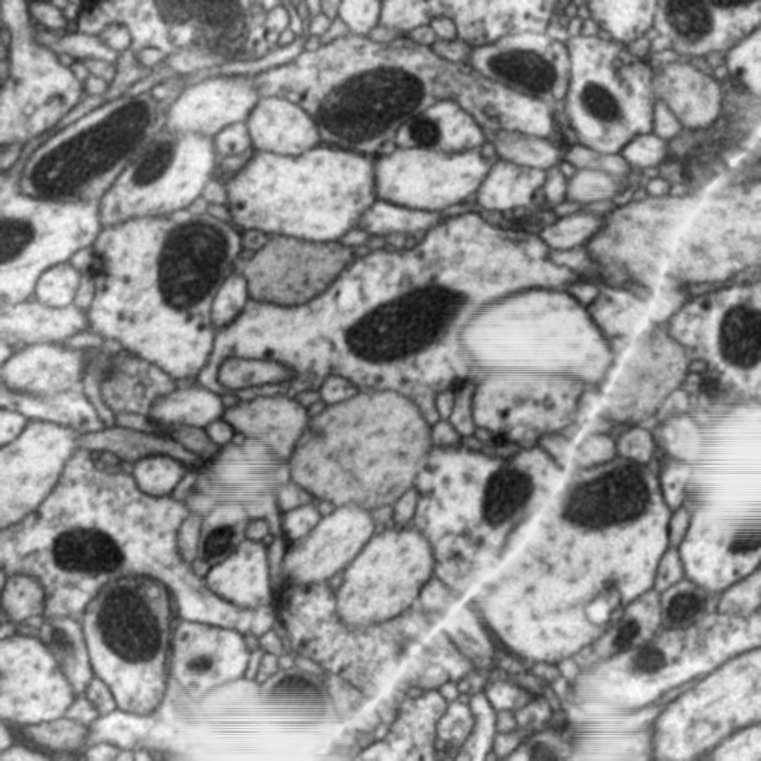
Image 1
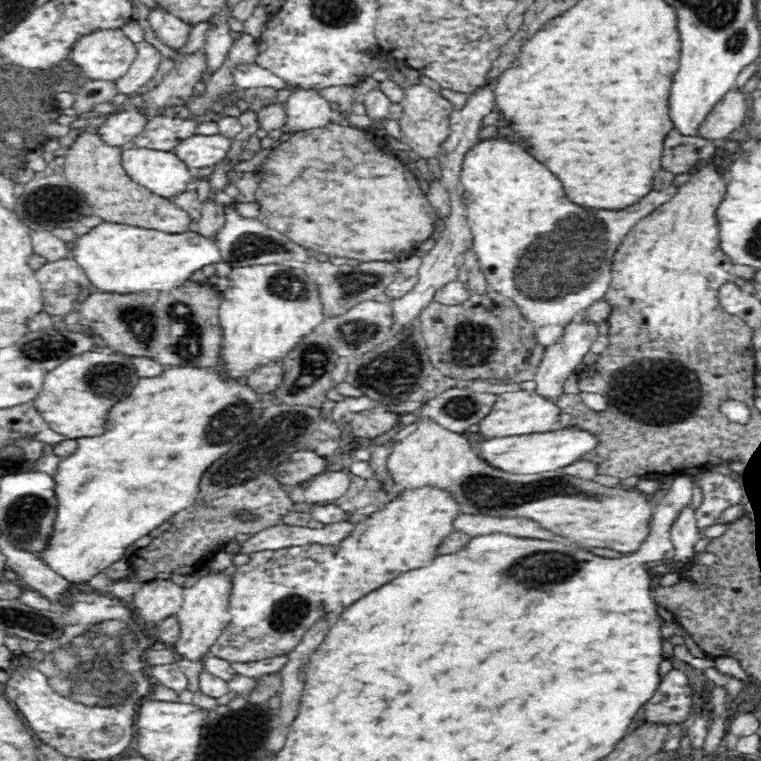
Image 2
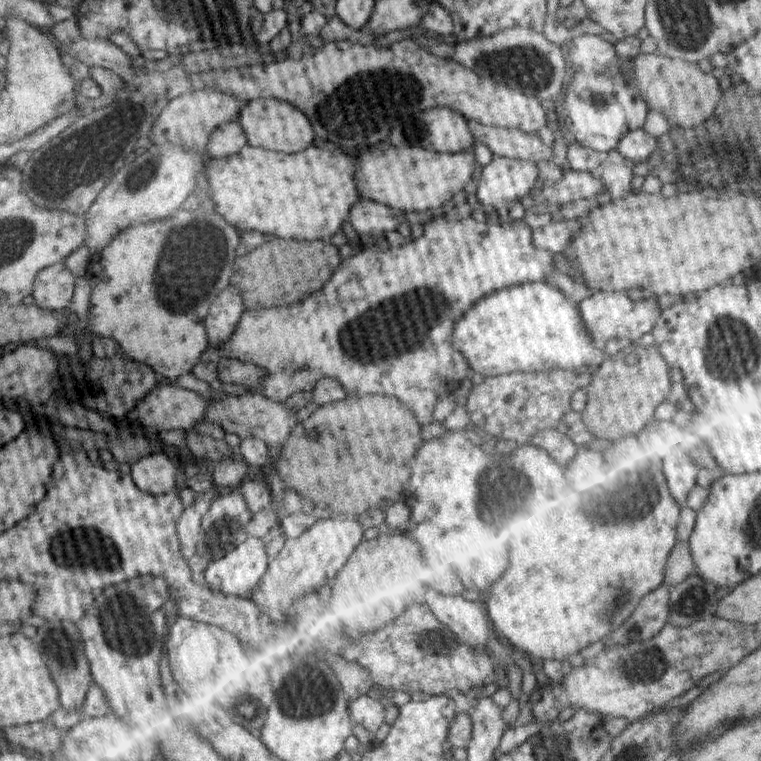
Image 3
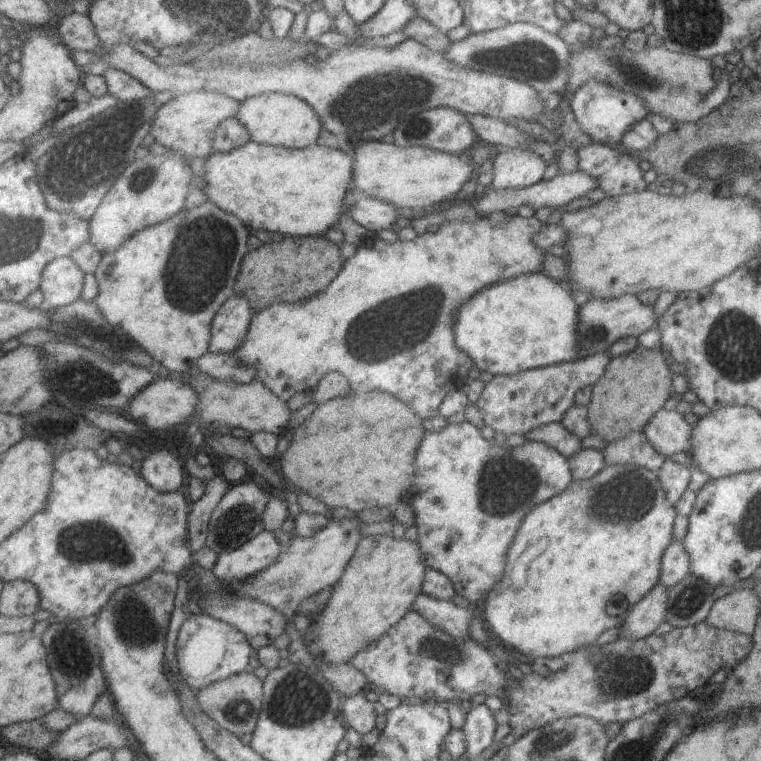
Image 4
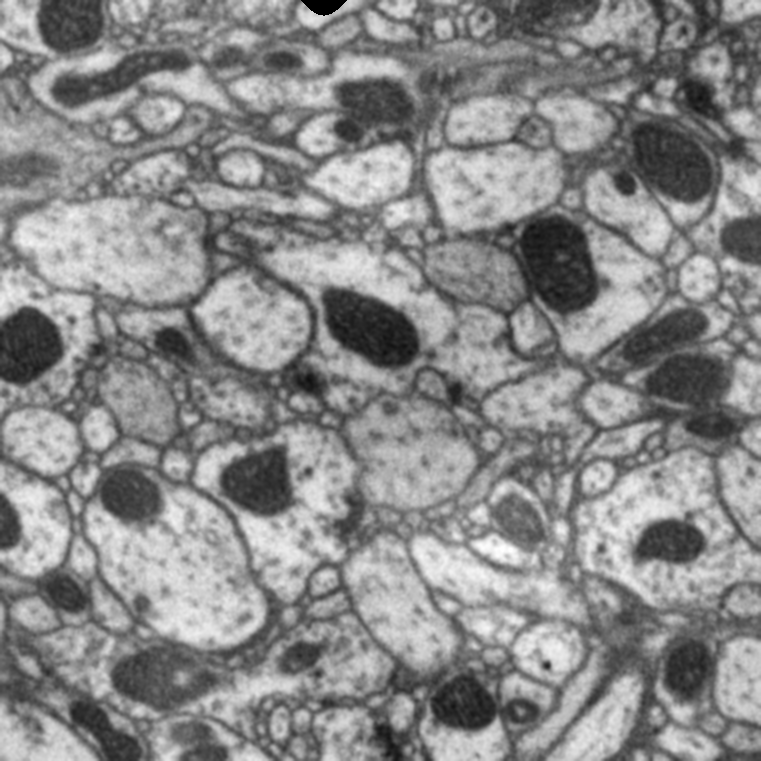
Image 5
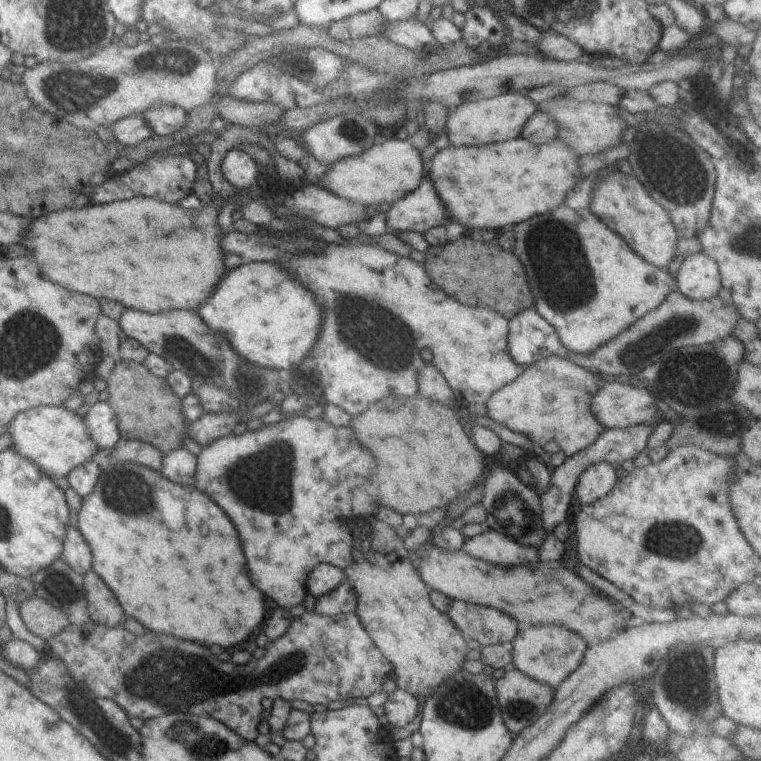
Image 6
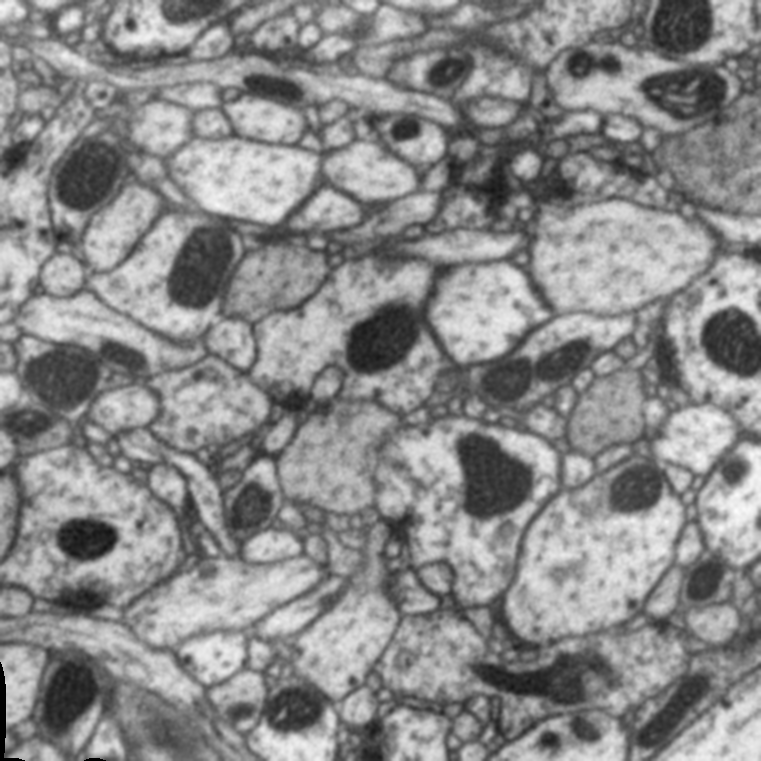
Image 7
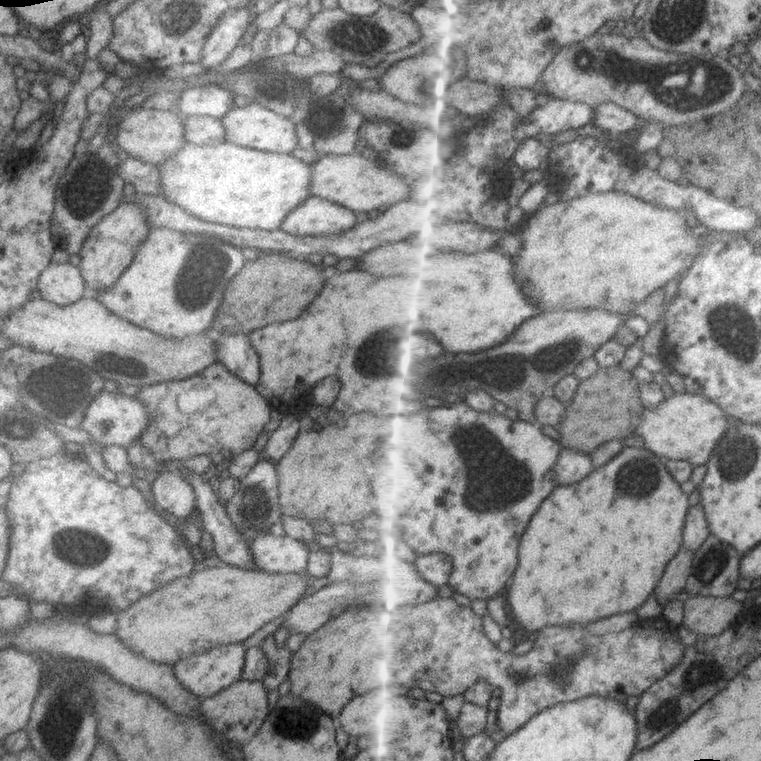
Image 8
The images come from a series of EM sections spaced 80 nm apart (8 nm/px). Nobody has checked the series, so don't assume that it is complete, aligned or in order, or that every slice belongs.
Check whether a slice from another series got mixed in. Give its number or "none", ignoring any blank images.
2

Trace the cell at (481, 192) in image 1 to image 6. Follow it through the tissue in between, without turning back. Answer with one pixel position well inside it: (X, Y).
(240, 170)

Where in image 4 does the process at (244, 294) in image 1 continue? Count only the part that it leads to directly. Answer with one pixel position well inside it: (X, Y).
(230, 328)

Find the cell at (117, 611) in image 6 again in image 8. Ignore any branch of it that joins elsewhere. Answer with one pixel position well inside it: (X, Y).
(673, 581)

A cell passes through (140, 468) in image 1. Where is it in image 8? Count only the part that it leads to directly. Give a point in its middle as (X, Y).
(171, 493)

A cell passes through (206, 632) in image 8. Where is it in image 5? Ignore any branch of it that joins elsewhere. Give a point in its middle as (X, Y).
(450, 568)

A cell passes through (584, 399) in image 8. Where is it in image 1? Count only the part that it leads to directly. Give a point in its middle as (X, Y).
(649, 366)

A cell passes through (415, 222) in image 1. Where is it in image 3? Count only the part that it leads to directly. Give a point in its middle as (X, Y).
(370, 218)

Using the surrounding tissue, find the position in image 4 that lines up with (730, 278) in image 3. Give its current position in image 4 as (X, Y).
(738, 274)

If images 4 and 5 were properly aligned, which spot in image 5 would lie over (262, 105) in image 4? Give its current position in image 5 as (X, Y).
(498, 105)

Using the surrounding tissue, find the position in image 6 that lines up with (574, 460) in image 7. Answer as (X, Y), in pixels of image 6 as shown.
(186, 460)

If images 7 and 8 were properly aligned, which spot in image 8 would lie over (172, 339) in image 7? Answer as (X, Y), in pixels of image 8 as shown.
(171, 348)

